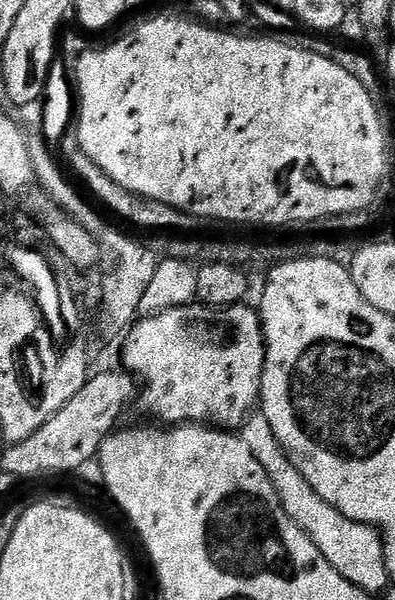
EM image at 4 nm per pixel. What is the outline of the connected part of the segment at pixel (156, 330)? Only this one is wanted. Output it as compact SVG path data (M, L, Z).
M193 302L156 316L137 319L129 328L122 347L123 367L141 381L148 380L138 400L156 419L153 421L164 426L199 424L220 430L236 430L243 425L257 407L264 369L264 328L260 325L259 311L248 307L247 303L242 303L232 308L210 308Z

